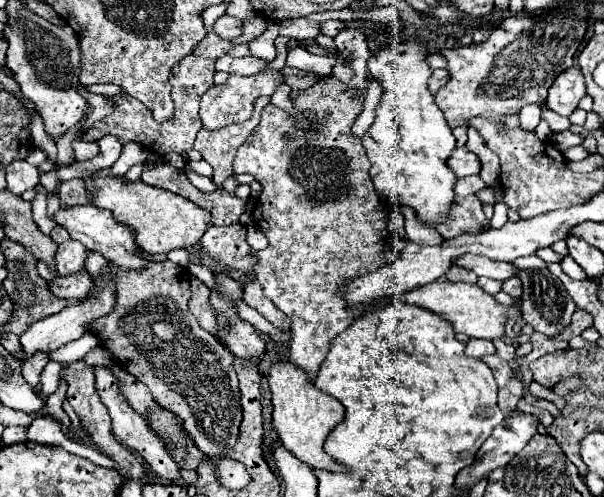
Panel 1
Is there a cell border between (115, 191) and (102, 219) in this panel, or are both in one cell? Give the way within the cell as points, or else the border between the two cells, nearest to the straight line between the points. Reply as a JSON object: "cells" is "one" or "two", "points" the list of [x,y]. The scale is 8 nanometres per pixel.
{"cells":"two","points":[[91,203],[95,207],[111,211],[119,225],[129,226],[132,229],[132,234],[134,234],[136,246],[139,246],[140,250]]}

